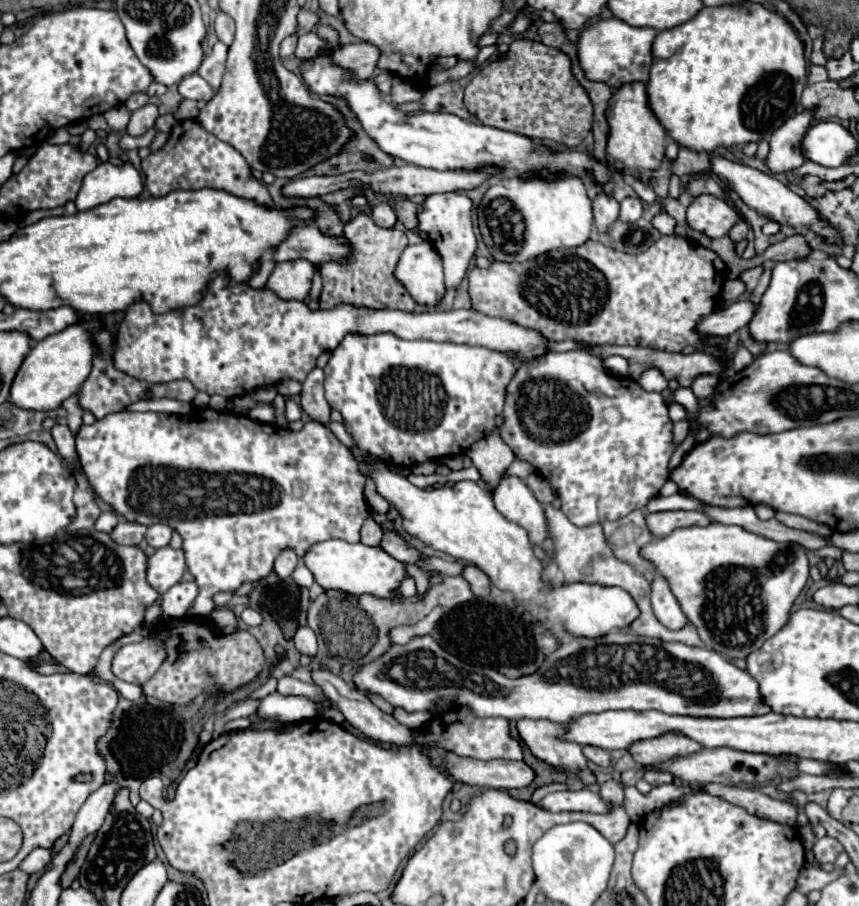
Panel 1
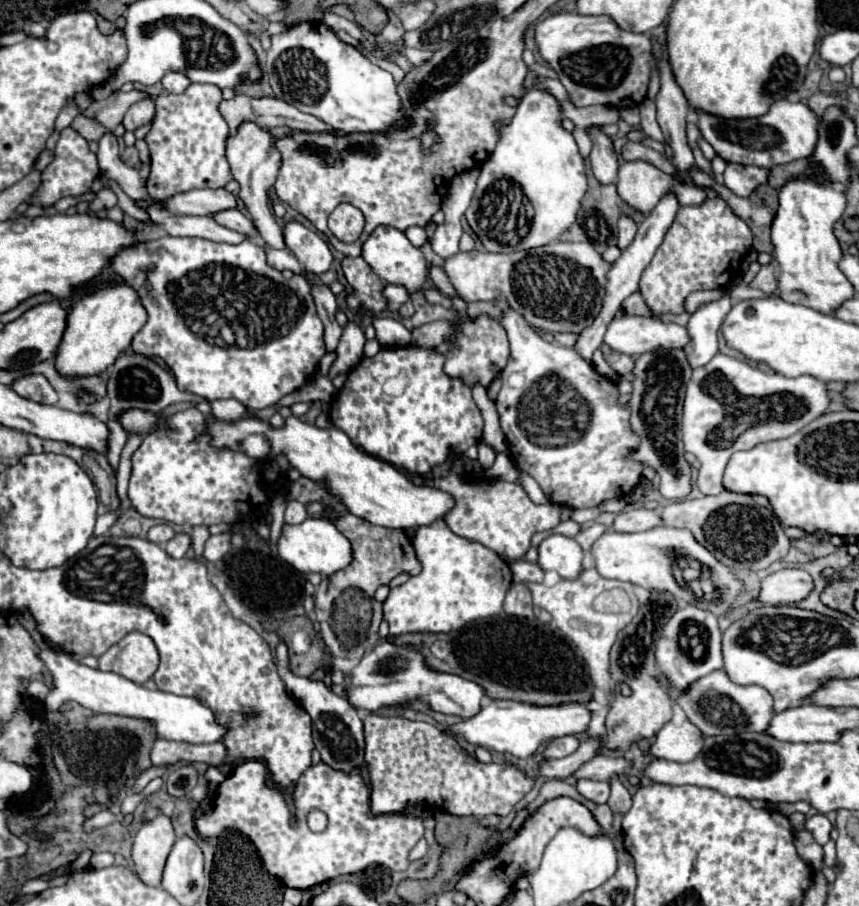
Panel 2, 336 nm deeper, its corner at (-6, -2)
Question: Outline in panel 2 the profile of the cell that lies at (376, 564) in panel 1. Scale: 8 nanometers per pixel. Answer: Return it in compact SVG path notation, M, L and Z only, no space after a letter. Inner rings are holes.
M304 519L300 525L282 525L282 533L278 539L278 555L290 563L300 573L320 573L332 575L344 569L352 561L352 547L350 541L326 519Z

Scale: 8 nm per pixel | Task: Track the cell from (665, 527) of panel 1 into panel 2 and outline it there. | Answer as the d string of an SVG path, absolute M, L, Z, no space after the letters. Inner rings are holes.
M630 509L622 511L614 517L612 529L622 531L622 533L636 533L636 531L646 531L652 527L662 525L662 519L650 511L650 509Z

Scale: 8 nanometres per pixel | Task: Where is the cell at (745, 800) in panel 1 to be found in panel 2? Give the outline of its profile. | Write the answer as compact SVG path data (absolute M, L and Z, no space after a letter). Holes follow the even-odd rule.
M818 813L818 815L812 815L808 821L806 821L806 829L814 835L814 839L824 845L828 839L830 839L830 831L832 831L832 823L826 819L826 815Z

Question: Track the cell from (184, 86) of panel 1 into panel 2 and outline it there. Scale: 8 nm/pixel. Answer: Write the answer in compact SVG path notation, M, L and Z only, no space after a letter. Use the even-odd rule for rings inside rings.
M170 71L162 77L162 85L166 91L170 93L182 93L188 85L190 85L190 79L182 73L176 73L176 71Z

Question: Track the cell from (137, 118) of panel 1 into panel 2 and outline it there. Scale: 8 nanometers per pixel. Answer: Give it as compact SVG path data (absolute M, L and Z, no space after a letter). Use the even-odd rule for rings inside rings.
M144 97L142 101L136 101L128 113L124 115L124 127L128 131L134 131L136 127L144 125L144 123L150 123L154 117L154 101L150 97Z

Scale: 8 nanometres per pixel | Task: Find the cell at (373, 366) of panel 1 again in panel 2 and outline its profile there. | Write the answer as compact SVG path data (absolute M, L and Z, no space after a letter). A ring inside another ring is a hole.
M396 347L396 349L382 349L376 357L362 359L352 371L346 385L340 389L338 397L330 405L330 421L334 427L342 429L354 445L364 449L366 453L392 463L394 467L402 467L408 473L424 475L432 467L448 461L454 455L462 455L468 447L480 443L482 439L482 415L472 399L472 391L462 385L460 381L448 377L442 371L444 355L434 353L432 349L424 347ZM404 373L408 385L400 395L388 395L382 391L388 379L398 377Z

